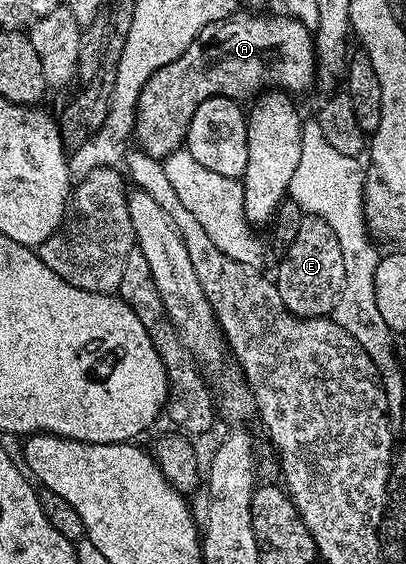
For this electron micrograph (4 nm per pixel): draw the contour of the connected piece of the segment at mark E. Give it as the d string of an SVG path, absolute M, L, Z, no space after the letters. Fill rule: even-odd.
M312 214L303 216L296 240L292 240L279 262L276 285L288 312L298 318L321 318L333 311L341 295L345 270L336 235L324 220Z

